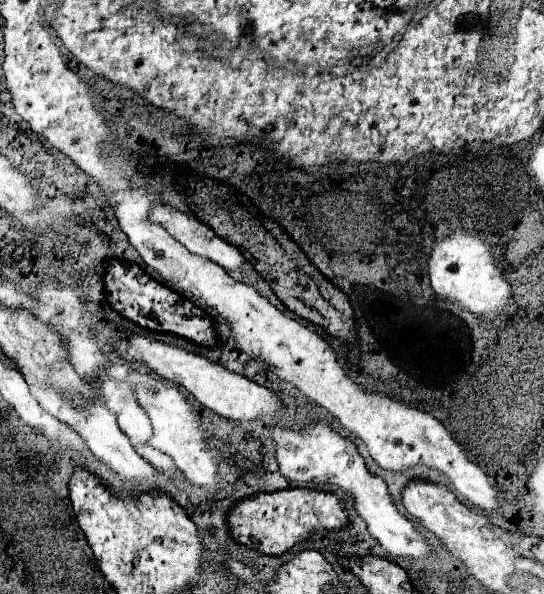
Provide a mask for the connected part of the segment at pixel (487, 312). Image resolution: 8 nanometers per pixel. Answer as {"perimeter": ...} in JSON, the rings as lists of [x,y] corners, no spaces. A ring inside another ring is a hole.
{"perimeter":[[[463,229],[433,245],[433,253],[429,259],[429,277],[431,287],[439,297],[457,301],[459,305],[467,307],[467,311],[487,319],[499,315],[503,307],[511,303],[511,287],[503,279],[501,271],[495,267],[489,243],[485,243],[479,235],[469,235]]]}

